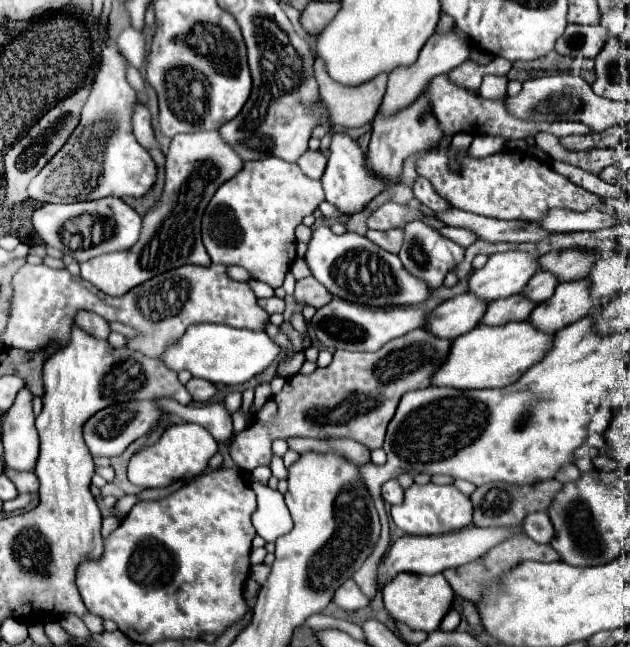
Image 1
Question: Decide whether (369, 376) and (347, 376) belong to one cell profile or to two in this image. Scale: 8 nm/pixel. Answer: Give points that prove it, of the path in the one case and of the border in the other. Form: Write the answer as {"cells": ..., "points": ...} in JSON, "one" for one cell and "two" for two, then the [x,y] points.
{"cells":"one","points":[[357,371]]}

